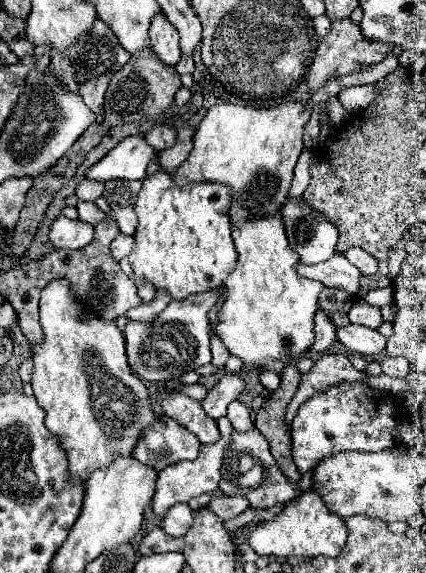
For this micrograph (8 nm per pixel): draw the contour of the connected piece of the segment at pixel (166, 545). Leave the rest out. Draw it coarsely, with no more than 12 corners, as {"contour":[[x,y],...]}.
{"contour":[[162,528],[142,538],[138,552],[182,552],[182,538],[172,538]]}

